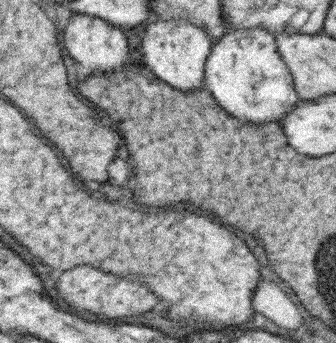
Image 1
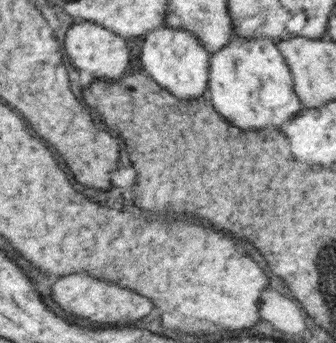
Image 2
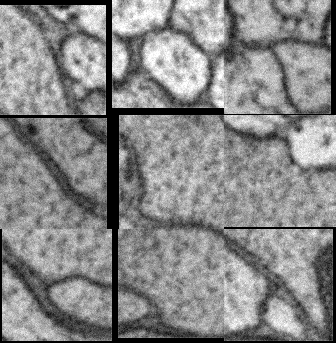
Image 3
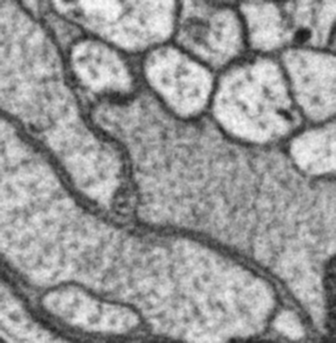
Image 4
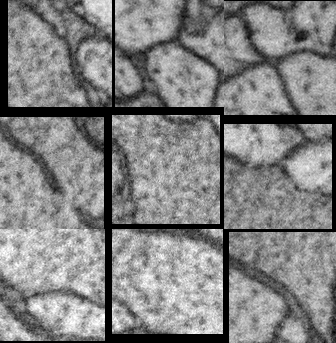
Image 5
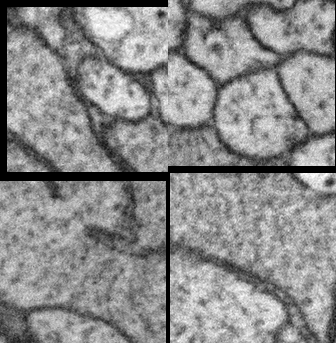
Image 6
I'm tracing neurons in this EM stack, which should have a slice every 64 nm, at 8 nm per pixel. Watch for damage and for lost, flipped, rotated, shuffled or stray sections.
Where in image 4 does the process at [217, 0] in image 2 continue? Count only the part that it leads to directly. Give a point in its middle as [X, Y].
[215, 34]

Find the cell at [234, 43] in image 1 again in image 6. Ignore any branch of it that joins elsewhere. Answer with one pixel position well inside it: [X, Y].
[252, 117]

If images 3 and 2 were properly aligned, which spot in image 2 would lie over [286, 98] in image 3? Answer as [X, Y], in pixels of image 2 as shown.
[292, 98]

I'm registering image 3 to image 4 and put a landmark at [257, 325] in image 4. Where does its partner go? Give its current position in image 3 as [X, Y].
[254, 323]

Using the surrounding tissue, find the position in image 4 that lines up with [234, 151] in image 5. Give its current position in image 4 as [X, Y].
[238, 142]

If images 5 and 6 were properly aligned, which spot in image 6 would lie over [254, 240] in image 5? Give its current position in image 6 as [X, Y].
[251, 238]

